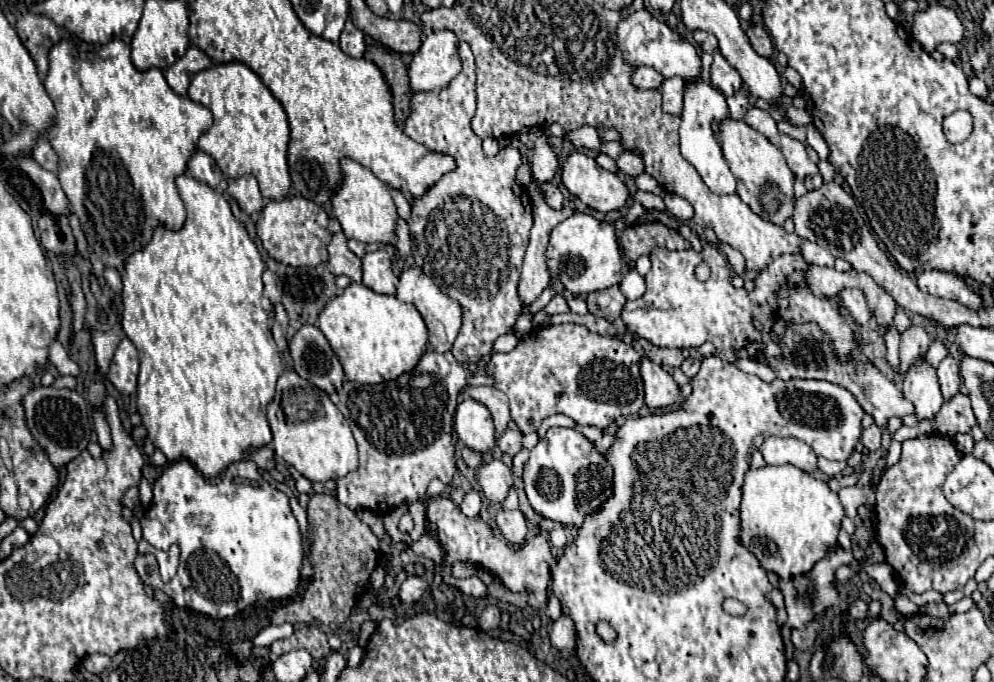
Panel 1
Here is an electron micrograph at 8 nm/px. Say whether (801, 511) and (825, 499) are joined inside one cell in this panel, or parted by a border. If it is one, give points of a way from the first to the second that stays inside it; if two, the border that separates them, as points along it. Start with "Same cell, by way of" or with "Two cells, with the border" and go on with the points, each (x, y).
Same cell, by way of (814, 505)

